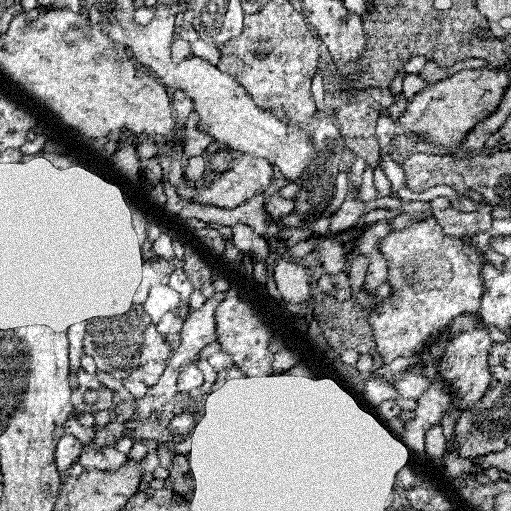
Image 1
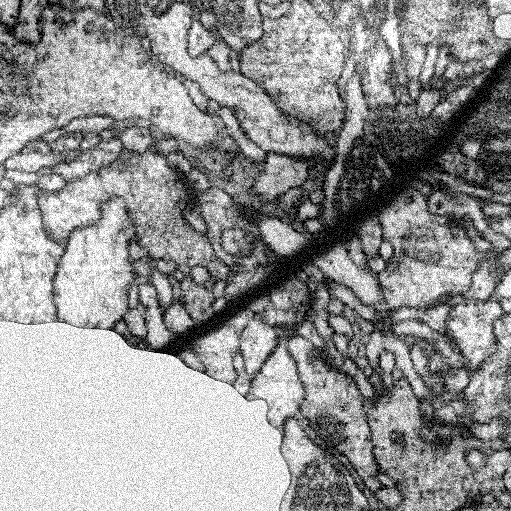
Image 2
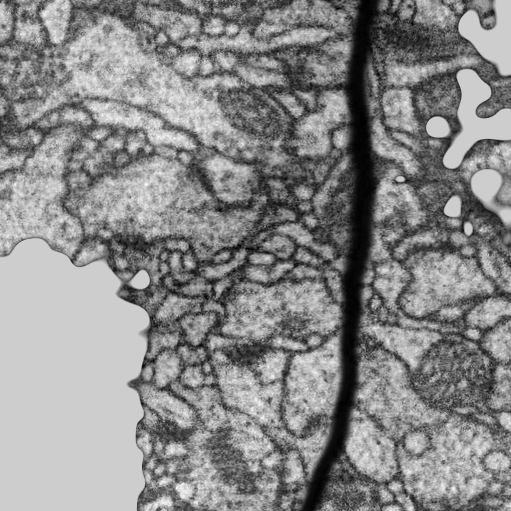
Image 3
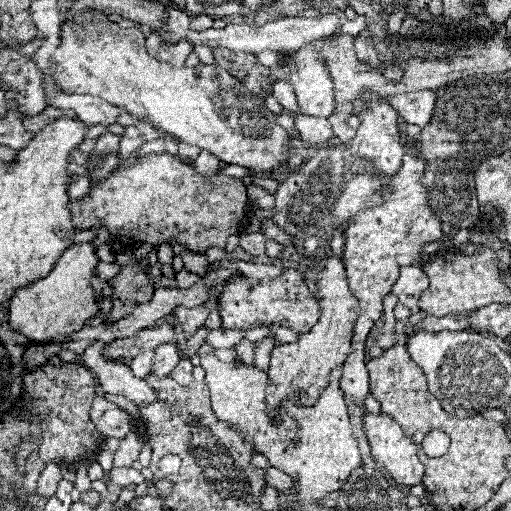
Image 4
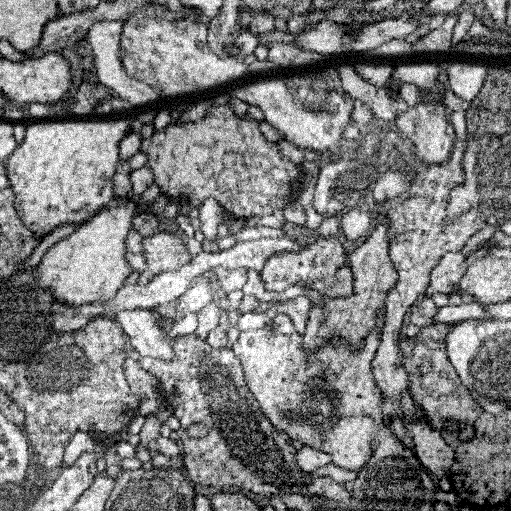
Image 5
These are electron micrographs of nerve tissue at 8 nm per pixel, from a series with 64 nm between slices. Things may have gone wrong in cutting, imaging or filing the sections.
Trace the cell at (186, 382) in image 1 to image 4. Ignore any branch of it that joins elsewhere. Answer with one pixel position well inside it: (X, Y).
(183, 374)

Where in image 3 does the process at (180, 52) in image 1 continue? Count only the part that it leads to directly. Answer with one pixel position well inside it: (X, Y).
(212, 26)

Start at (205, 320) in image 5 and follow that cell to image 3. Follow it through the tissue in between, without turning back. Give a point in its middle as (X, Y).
(168, 368)

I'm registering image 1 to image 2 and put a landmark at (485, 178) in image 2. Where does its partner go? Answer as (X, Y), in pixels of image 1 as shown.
(496, 199)

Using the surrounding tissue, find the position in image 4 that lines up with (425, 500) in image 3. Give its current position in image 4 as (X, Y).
(443, 503)

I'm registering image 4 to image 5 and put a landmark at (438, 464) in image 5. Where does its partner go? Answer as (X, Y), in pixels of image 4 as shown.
(411, 474)

